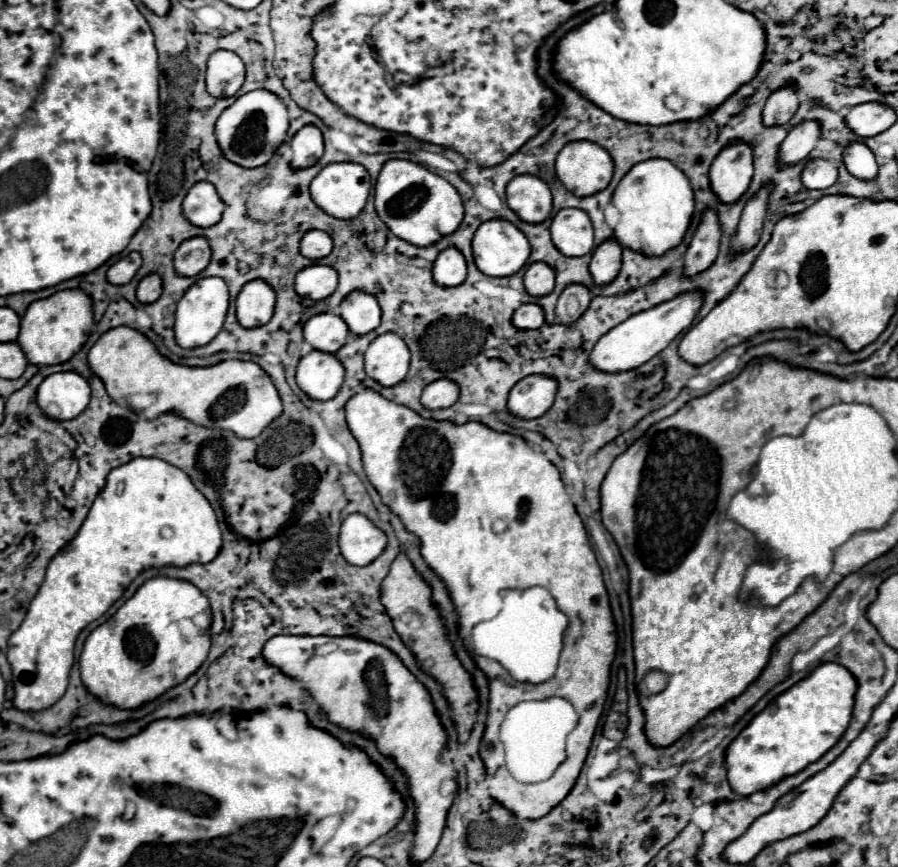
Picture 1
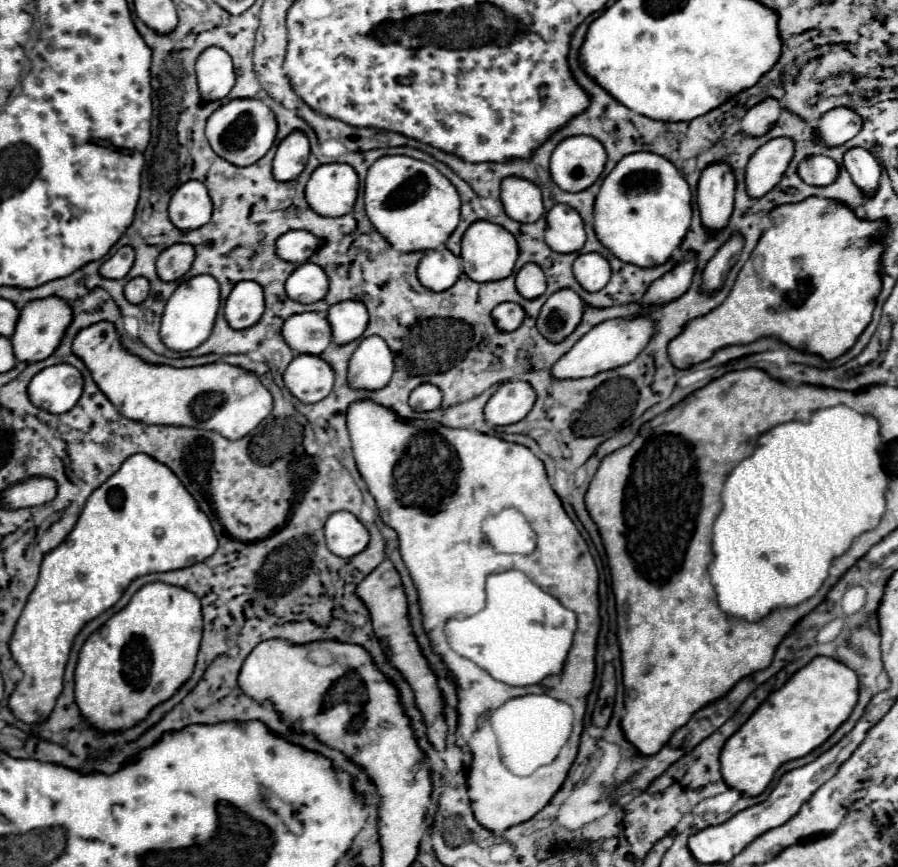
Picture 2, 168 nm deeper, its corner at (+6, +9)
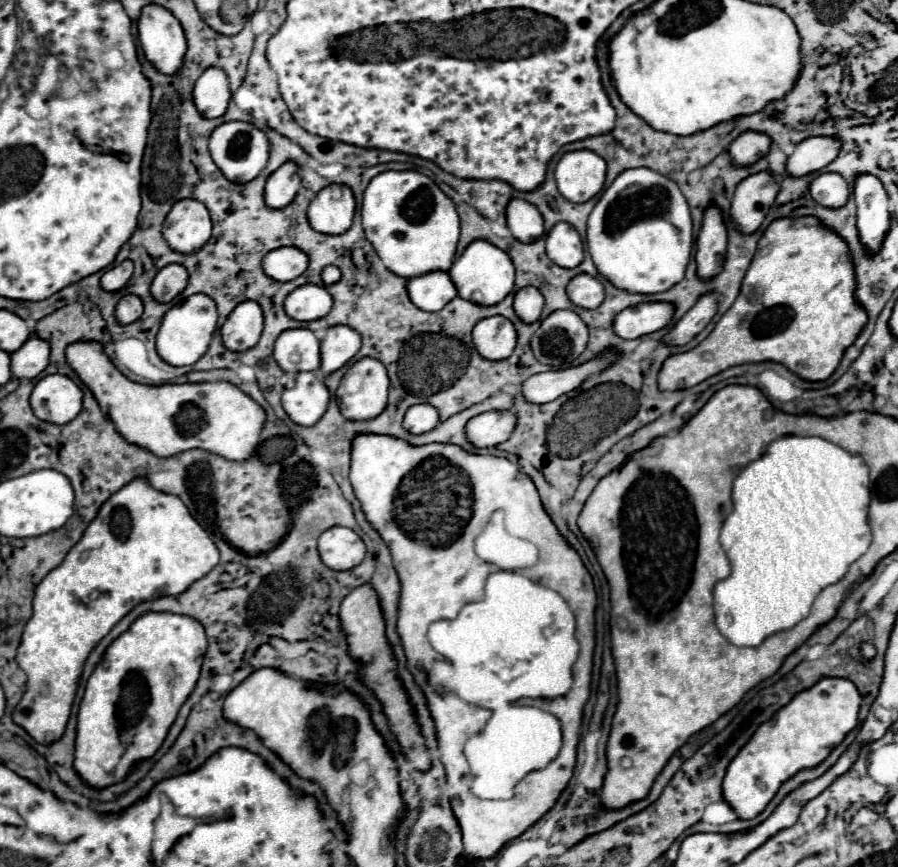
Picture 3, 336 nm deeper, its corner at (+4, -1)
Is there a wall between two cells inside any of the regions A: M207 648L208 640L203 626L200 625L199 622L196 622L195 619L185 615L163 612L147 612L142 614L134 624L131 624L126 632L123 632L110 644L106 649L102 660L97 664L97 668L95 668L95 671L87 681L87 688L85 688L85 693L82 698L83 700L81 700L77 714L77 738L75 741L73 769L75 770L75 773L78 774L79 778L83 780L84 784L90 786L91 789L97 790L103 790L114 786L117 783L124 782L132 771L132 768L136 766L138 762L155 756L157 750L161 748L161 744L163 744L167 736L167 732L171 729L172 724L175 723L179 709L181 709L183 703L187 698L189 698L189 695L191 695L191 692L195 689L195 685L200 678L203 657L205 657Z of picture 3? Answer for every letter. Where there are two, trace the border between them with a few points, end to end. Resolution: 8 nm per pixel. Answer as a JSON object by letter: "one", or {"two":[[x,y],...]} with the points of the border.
{"A":"one"}

